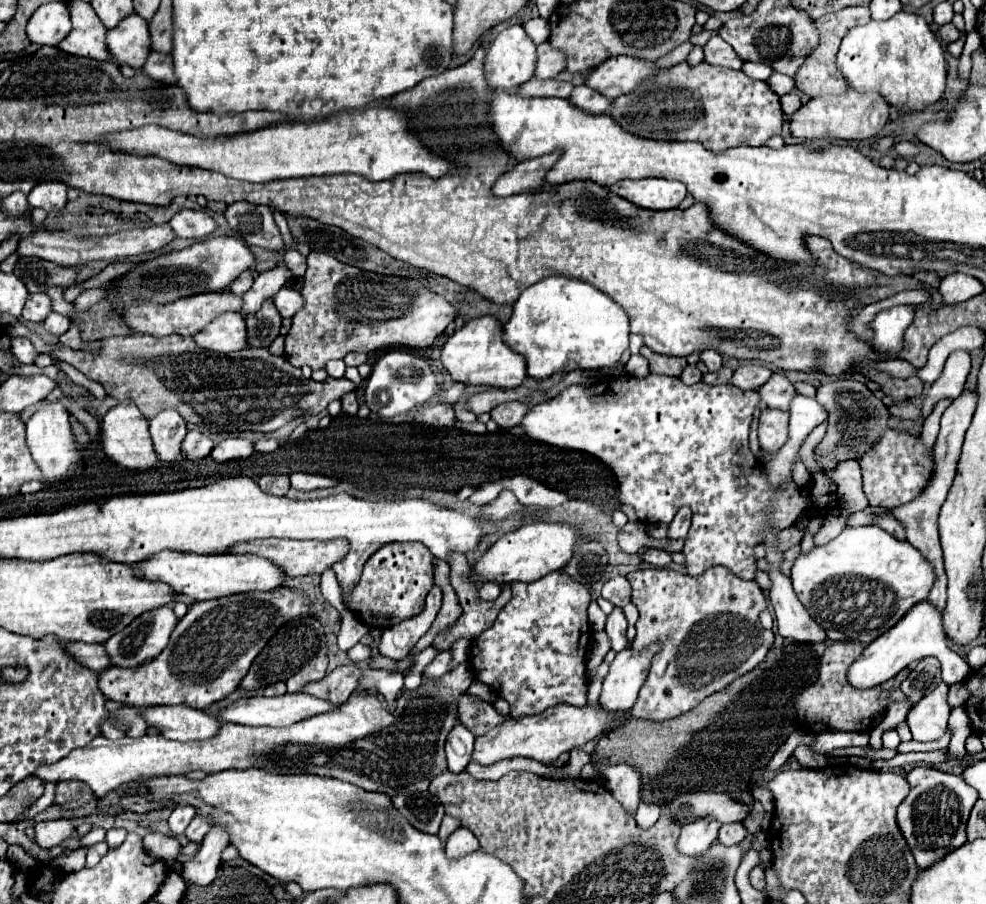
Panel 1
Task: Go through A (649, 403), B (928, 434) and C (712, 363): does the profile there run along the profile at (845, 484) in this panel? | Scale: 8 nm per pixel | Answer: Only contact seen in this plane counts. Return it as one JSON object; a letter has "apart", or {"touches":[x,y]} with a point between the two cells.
{"A":{"touches":[835,484]},"B":"apart","C":"apart"}

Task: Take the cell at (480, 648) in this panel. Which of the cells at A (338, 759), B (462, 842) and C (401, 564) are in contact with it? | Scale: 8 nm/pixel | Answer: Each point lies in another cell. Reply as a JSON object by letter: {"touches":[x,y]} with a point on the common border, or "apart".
{"A":{"touches":[471,670]},"B":"apart","C":"apart"}

